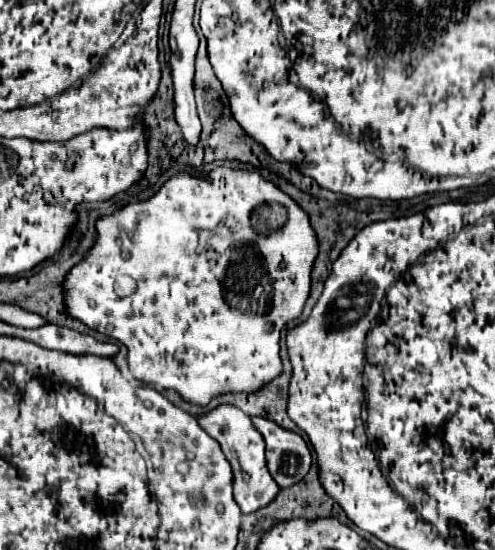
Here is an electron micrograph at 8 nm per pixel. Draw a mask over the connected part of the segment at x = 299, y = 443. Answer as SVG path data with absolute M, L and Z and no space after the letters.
M252 417L252 423L266 441L266 459L272 479L276 479L280 487L298 483L312 463L306 441L298 433L278 427L270 419Z

